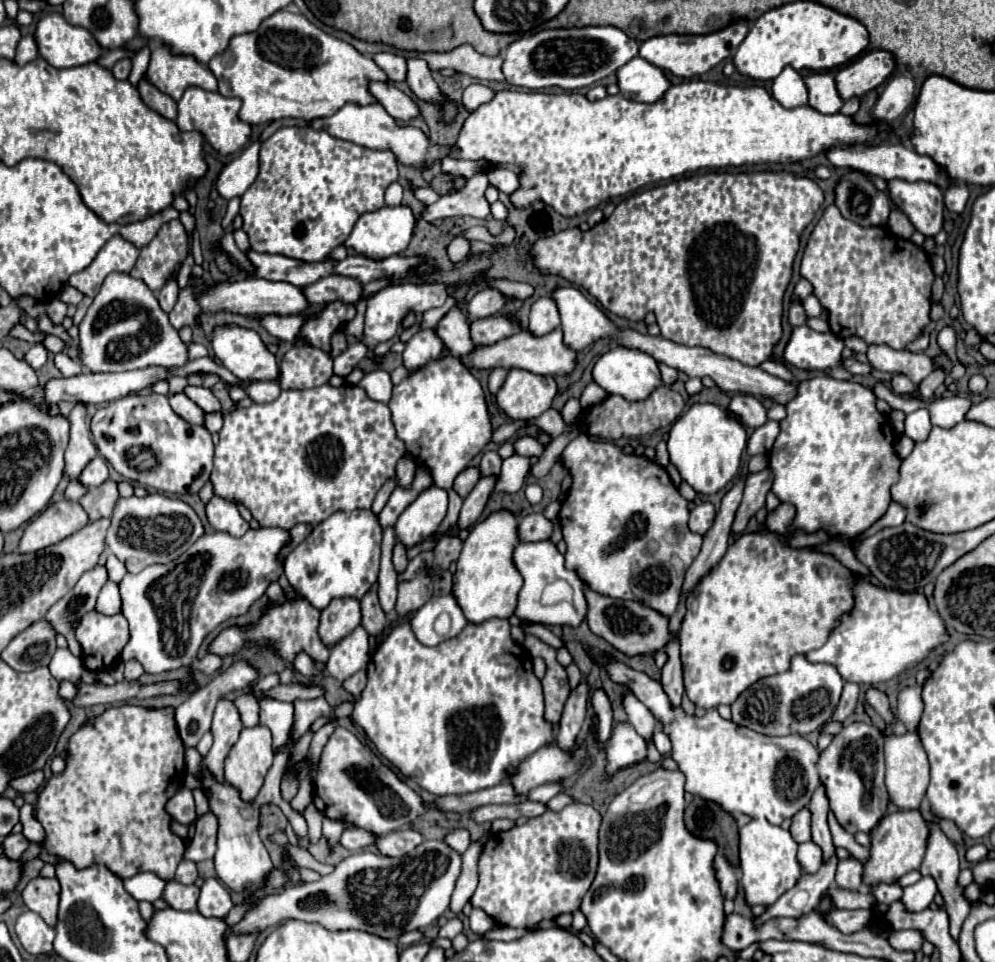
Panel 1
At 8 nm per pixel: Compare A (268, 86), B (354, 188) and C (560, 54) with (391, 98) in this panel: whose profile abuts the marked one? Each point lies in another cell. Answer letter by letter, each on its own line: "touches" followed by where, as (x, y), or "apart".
A: touches (369, 89)
B: apart
C: apart

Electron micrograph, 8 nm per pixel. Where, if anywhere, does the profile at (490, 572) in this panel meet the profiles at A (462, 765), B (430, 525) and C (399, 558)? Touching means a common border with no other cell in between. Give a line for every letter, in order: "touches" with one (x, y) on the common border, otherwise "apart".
A: touches (487, 619)
B: apart
C: apart

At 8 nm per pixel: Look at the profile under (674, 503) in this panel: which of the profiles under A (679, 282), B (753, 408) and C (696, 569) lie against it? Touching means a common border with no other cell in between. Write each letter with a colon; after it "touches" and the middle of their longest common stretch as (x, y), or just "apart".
A: apart
B: apart
C: touches (684, 576)

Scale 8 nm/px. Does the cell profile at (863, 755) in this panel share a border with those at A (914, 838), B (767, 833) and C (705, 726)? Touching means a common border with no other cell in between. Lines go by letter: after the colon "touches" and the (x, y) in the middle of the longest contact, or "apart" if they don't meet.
A: touches (879, 821)
B: apart
C: touches (817, 769)

